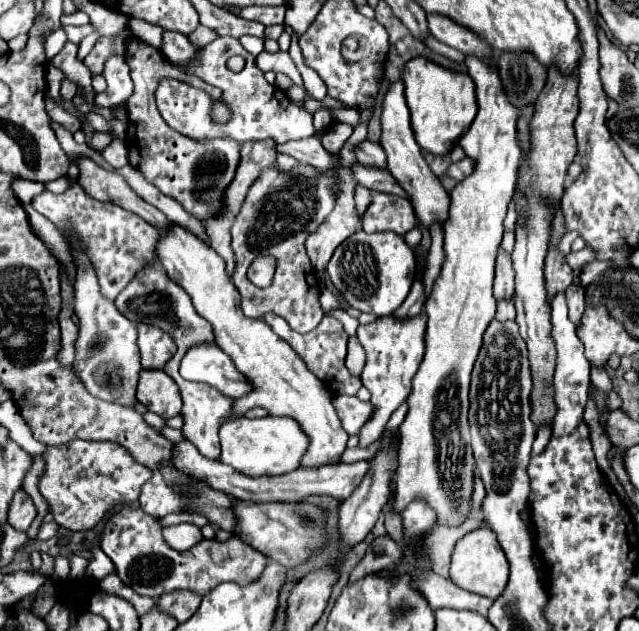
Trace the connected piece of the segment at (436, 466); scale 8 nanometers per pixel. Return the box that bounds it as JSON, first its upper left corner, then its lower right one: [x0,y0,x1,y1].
[393,56,523,526]

